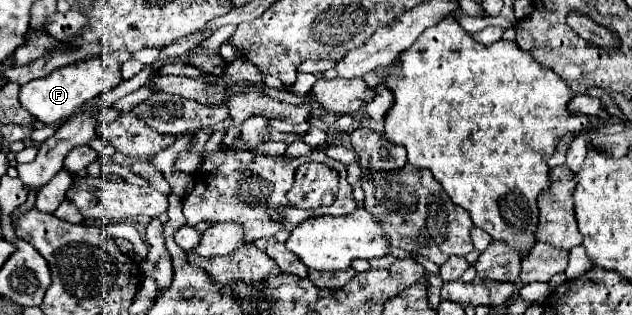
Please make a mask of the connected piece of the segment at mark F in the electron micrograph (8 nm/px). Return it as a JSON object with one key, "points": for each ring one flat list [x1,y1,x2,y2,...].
{"points":[[99,55,93,59,85,59,81,63,65,65,51,75,43,79,33,79,27,85,21,85,21,105,35,115,41,123,55,123,63,117,69,117,77,107,81,107,85,101,91,101,103,91,109,91,117,87,123,81,121,77,121,63,115,61,111,55]]}

